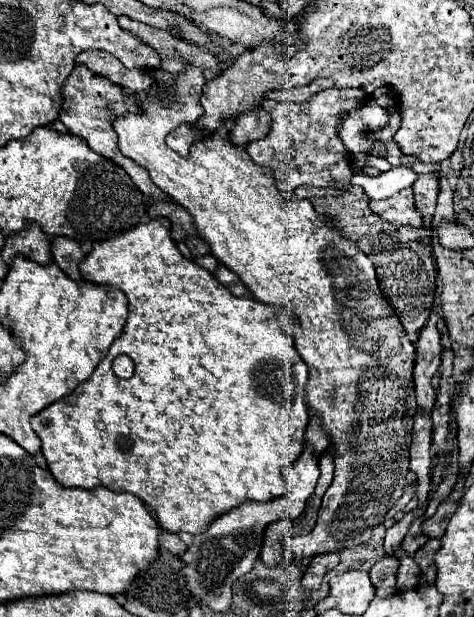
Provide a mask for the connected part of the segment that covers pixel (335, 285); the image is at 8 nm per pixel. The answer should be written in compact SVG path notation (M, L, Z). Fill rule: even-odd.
M187 69L187 73L175 77L177 83L173 103L161 107L143 95L135 95L143 103L141 113L127 113L127 117L115 119L113 127L119 135L119 147L123 155L149 171L153 183L163 193L167 193L175 203L183 205L193 215L195 227L209 243L211 253L217 257L217 261L239 275L257 301L297 317L297 343L315 343L307 363L317 369L317 375L323 381L323 393L317 395L317 403L313 407L323 429L329 433L331 445L335 447L335 477L323 495L315 529L309 535L285 541L295 557L295 563L311 559L317 553L333 553L345 547L361 545L363 541L369 541L373 527L383 523L385 513L395 505L405 487L413 421L417 415L413 383L415 347L409 341L399 317L395 317L395 313L385 313L393 309L379 289L371 259L349 239L343 239L337 227L333 227L331 219L317 215L311 201L283 199L275 187L271 171L253 163L245 149L235 149L235 145L227 141L227 133L215 133L209 139L199 139L193 143L189 157L181 157L165 145L165 137L171 129L183 124L194 127L204 114L199 103L205 85L203 69ZM327 389L335 391L335 401L325 397Z

